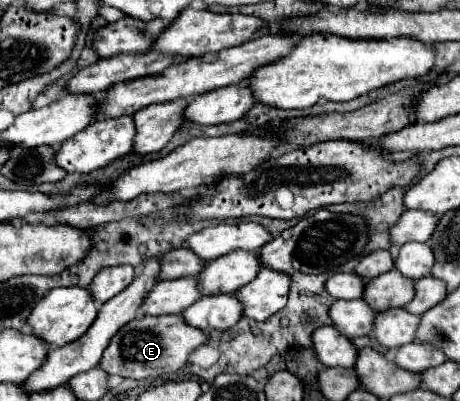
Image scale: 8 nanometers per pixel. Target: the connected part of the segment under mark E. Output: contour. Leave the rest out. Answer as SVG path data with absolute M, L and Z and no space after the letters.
M179 314L141 316L127 322L127 326L123 326L123 330L119 330L115 338L111 338L107 350L103 352L99 368L103 368L107 374L119 374L123 378L157 378L161 374L171 374L183 368L187 364L189 352L205 342L207 334L185 324L185 320Z

